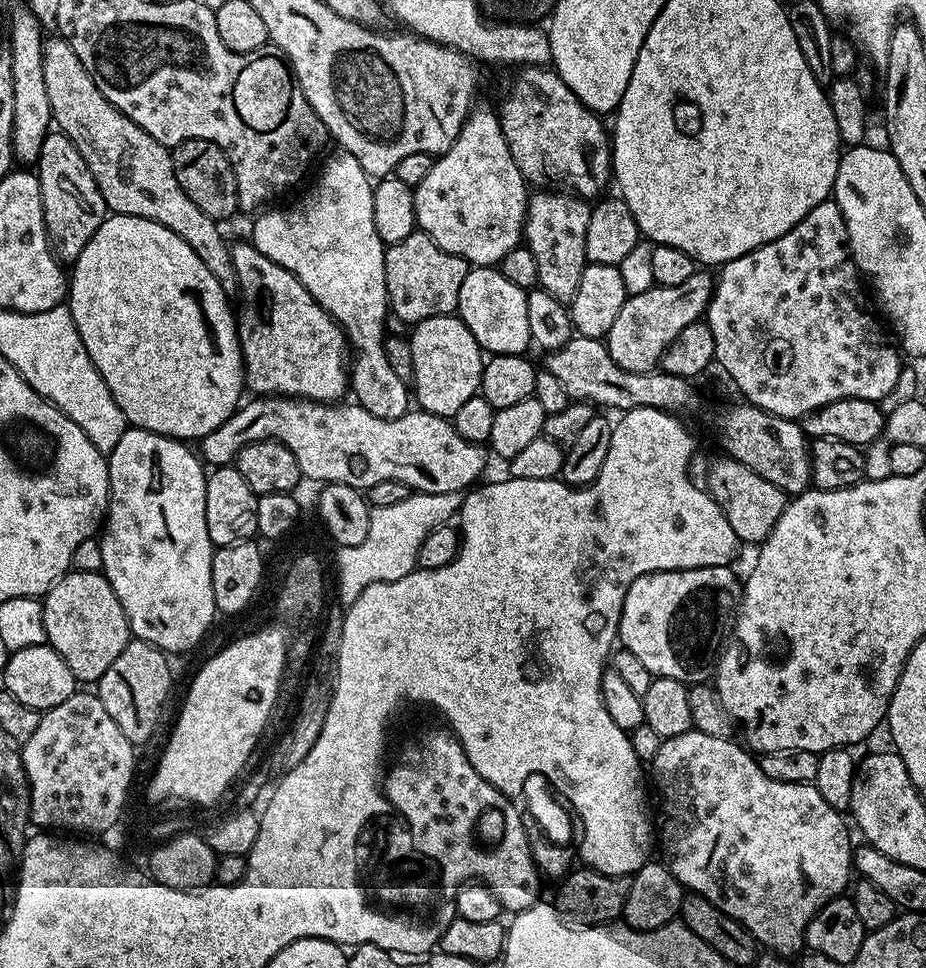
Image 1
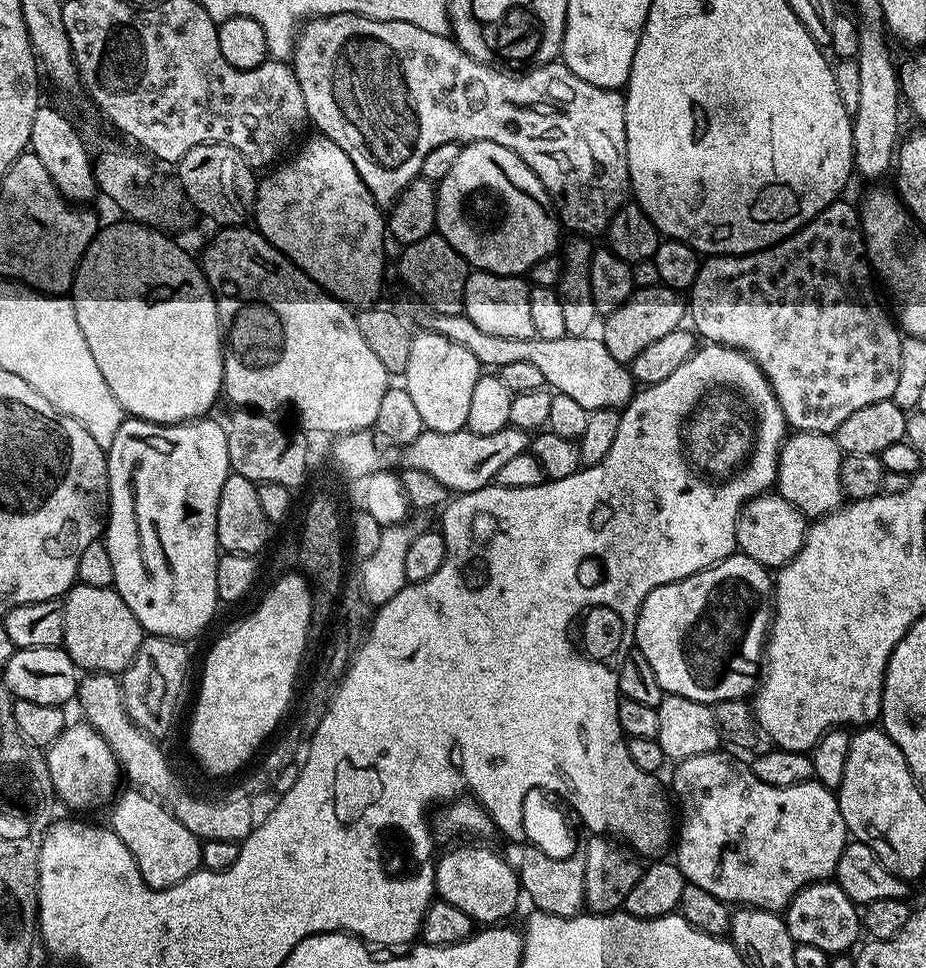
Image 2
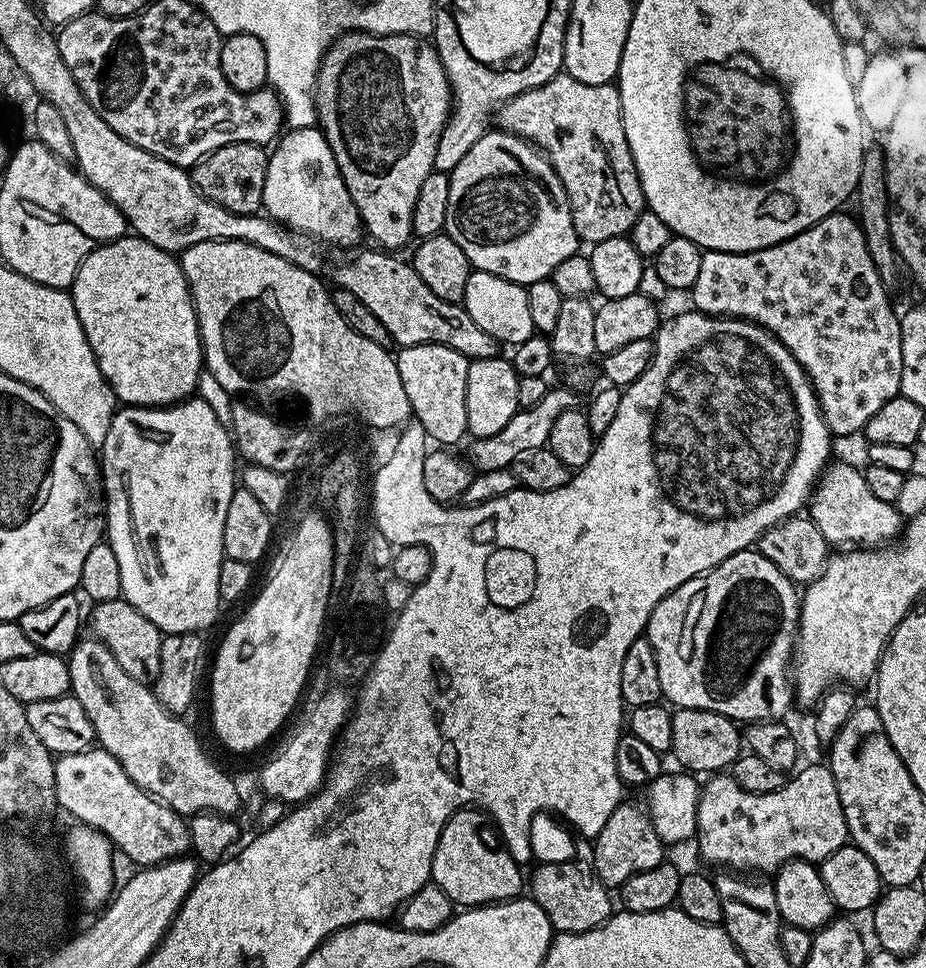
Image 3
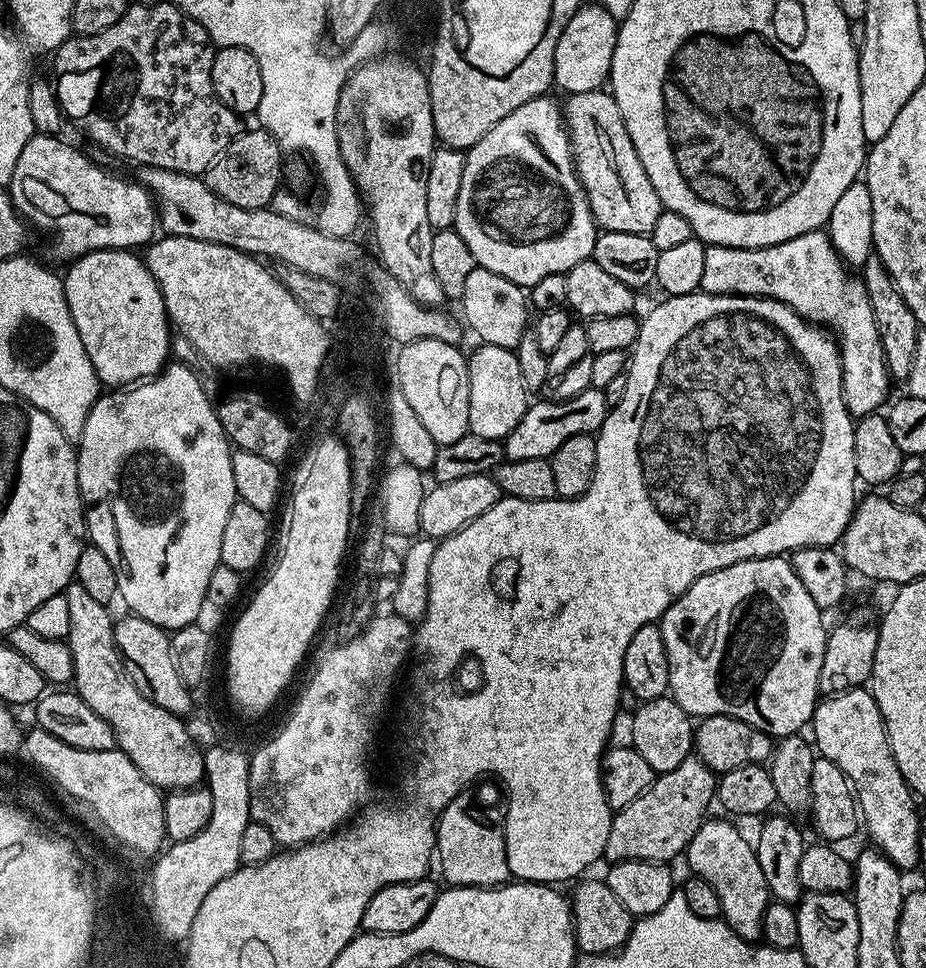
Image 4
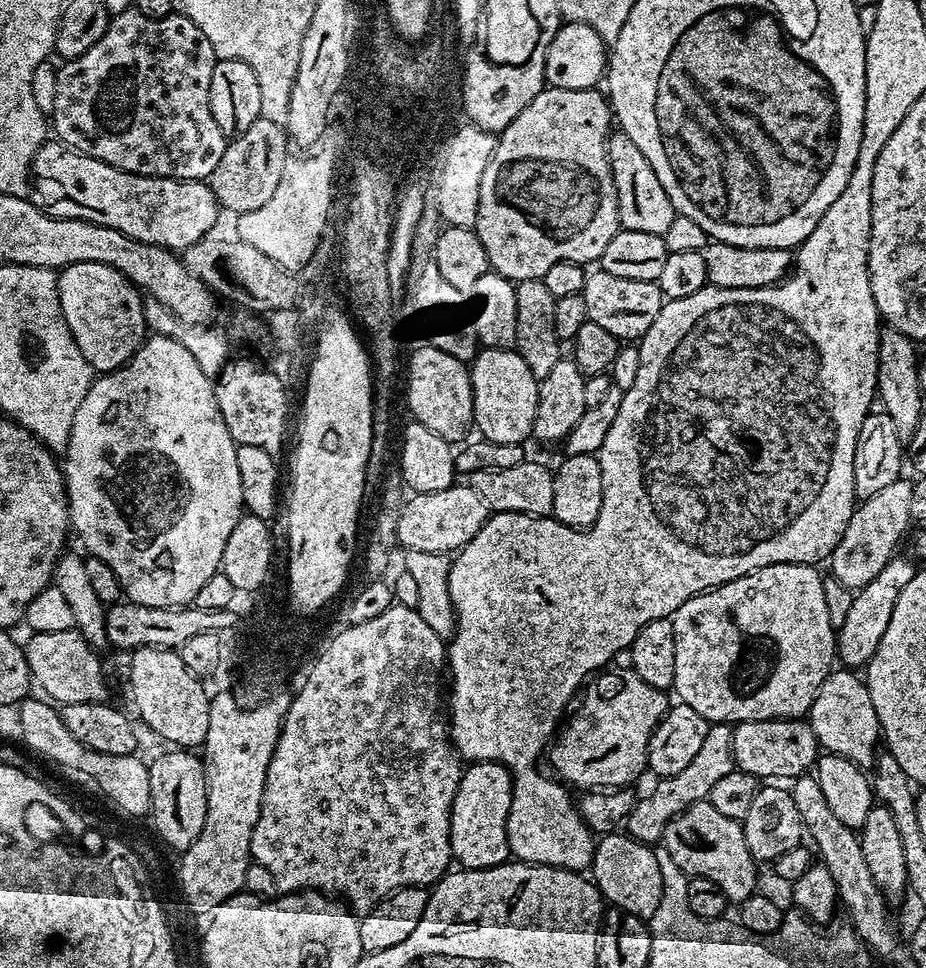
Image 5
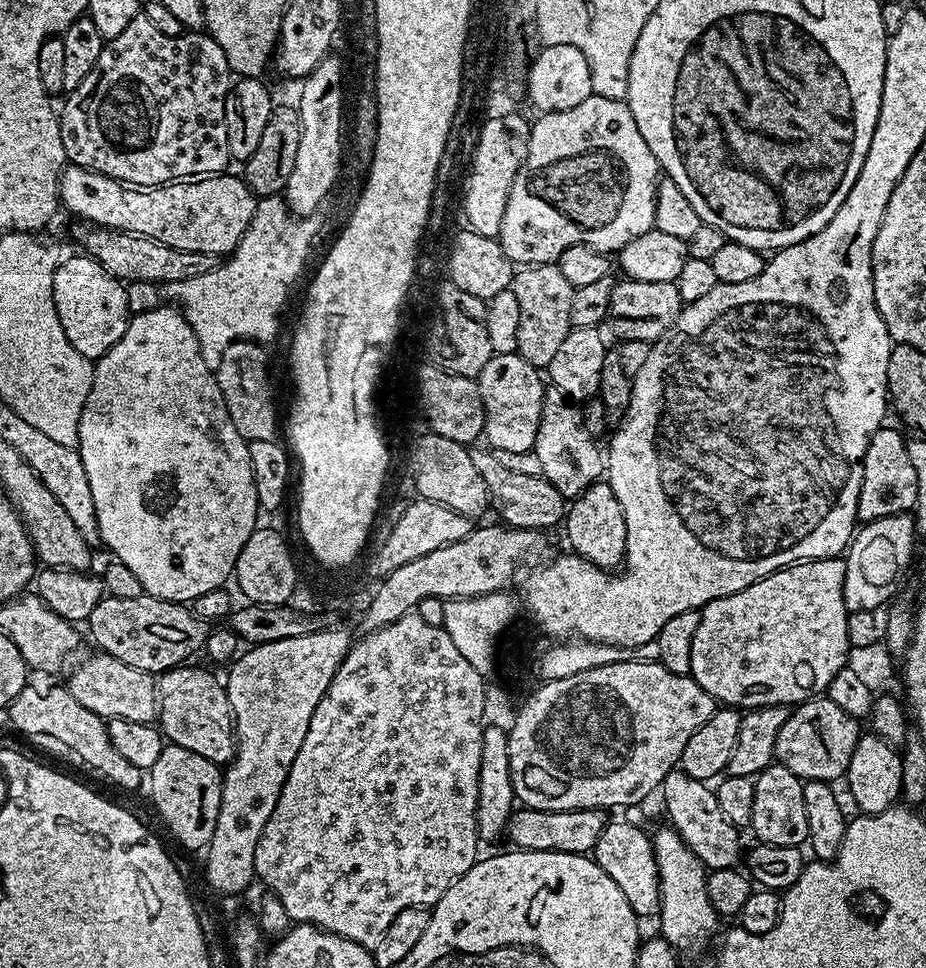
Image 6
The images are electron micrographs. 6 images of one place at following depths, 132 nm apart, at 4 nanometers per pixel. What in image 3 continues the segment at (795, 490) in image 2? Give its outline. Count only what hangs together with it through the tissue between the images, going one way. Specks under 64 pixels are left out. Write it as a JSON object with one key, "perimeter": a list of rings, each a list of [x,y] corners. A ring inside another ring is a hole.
{"perimeter":[[[829,463],[810,497],[810,519],[830,546],[863,546],[865,549],[887,545],[902,531],[902,519],[895,503],[887,504],[866,486],[863,471],[852,464]]]}

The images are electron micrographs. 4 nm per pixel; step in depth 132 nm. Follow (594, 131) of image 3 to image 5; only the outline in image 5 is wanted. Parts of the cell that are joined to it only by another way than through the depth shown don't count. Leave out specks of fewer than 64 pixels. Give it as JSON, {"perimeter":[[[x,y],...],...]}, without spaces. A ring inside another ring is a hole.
{"perimeter":[[[616,130],[608,138],[608,162],[612,166],[621,229],[663,236],[666,230],[670,230],[670,222],[674,222],[678,213],[666,190],[662,190],[658,174],[654,174],[650,162],[646,162],[646,154],[642,154],[642,150],[638,150],[638,146],[634,146],[624,132]]]}

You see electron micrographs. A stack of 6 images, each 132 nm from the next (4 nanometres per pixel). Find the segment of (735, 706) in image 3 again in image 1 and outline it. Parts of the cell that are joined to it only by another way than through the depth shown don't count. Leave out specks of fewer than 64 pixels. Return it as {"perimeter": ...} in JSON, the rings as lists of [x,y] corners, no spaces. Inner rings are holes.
{"perimeter":[[[727,564],[722,566],[706,566],[705,568],[687,568],[677,572],[651,572],[642,574],[630,582],[630,590],[626,590],[626,602],[622,602],[622,618],[620,619],[619,643],[630,650],[630,654],[635,654],[644,663],[646,670],[652,672],[653,677],[665,676],[666,678],[677,679],[678,682],[691,686],[693,684],[702,684],[713,679],[716,671],[716,662],[721,659],[722,652],[720,647],[724,644],[724,635],[729,635],[736,619],[736,613],[740,607],[740,598],[742,595],[742,580],[738,575],[732,573],[733,569]]]}

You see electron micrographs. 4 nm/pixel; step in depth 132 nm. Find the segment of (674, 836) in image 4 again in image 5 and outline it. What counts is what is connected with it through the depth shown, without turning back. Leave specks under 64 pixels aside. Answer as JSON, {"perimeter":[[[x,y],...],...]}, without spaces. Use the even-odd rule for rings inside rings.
{"perimeter":[[[716,722],[711,725],[706,734],[706,742],[702,742],[702,750],[694,757],[694,762],[682,770],[682,774],[666,776],[655,781],[656,789],[649,796],[641,795],[636,807],[632,809],[626,821],[627,835],[652,846],[663,841],[666,826],[678,814],[682,814],[692,804],[708,799],[710,789],[716,785],[718,778],[726,778],[734,770],[732,760],[733,725],[728,722]]]}

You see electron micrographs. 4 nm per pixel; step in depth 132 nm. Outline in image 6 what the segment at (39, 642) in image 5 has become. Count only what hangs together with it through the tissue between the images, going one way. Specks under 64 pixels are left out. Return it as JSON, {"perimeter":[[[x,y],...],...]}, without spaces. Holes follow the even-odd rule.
{"perimeter":[[[99,650],[93,651],[93,656],[88,656],[72,672],[72,677],[66,681],[66,687],[70,694],[74,694],[75,700],[82,702],[86,710],[105,718],[126,718],[126,722],[142,722],[152,724],[158,716],[158,701],[156,698],[157,677],[151,672],[143,672],[134,666],[126,666],[126,662],[118,662],[110,654]]]}

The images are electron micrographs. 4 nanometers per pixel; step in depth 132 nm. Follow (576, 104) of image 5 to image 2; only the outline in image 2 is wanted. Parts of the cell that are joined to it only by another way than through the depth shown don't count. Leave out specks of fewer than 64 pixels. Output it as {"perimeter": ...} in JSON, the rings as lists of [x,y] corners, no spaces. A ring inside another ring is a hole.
{"perimeter":[[[475,140],[473,144],[463,145],[450,174],[438,181],[436,193],[436,232],[444,236],[446,242],[450,242],[450,246],[454,246],[454,250],[458,250],[460,257],[467,260],[473,269],[499,276],[523,277],[540,259],[557,251],[556,239],[562,233],[562,225],[546,186],[542,186],[534,170],[530,170],[530,166],[526,166],[514,150],[498,146],[498,142]]]}

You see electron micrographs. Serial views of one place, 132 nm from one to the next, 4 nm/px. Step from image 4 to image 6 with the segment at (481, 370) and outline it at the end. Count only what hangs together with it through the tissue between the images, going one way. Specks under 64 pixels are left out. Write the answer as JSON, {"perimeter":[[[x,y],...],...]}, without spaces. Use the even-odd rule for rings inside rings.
{"perimeter":[[[496,354],[480,372],[478,383],[484,397],[484,431],[490,443],[500,452],[530,452],[536,442],[536,431],[540,429],[540,417],[545,411],[544,384],[535,367],[519,354]]]}

